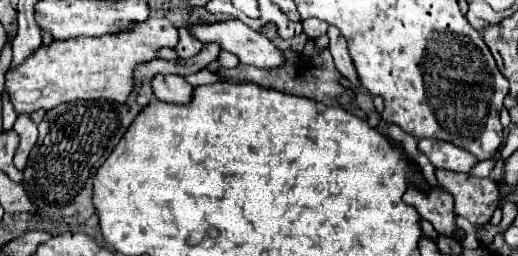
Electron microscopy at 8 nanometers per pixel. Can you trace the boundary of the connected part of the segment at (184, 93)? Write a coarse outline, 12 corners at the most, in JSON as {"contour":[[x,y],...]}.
{"contour":[[157,74],[153,94],[163,102],[187,104],[193,86],[181,76]]}

